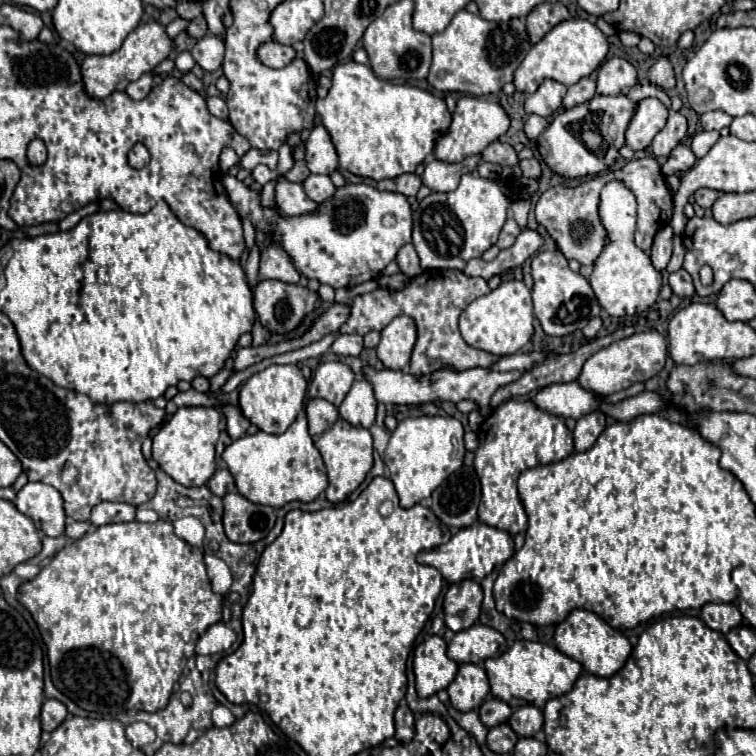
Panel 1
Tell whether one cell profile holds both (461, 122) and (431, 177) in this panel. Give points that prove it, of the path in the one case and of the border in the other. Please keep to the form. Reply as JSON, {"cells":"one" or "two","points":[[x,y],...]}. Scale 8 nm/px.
{"cells":"two","points":[[432,157],[435,157],[440,161],[445,161],[446,163],[459,163],[466,157],[481,154]]}

